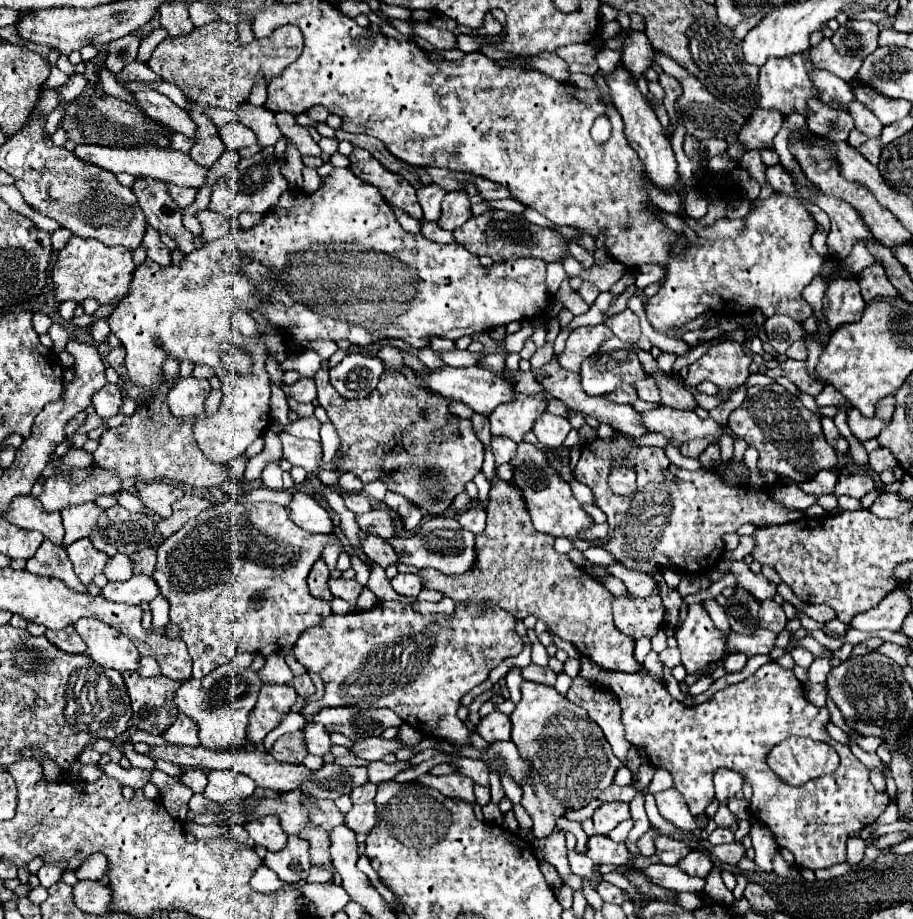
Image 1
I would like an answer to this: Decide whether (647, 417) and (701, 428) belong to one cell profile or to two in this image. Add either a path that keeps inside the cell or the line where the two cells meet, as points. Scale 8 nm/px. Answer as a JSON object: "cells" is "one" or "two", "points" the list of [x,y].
{"cells":"one","points":[[674,425]]}

